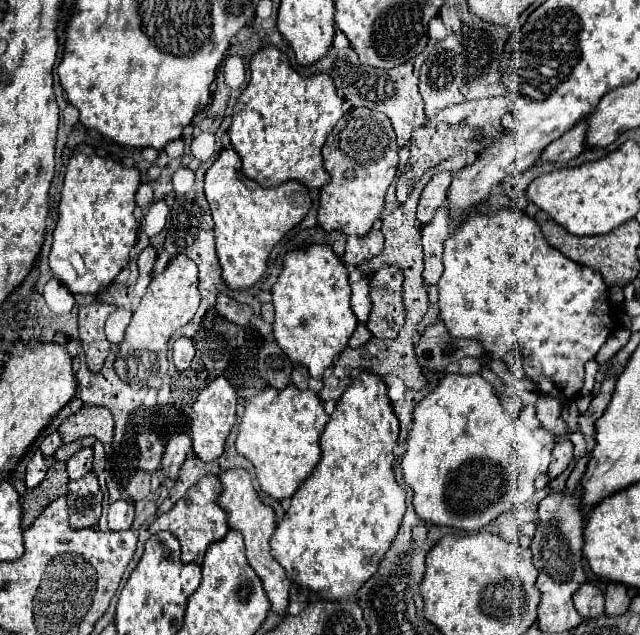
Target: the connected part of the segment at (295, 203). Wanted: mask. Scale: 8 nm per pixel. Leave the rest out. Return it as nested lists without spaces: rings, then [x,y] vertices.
[[[233,148],[221,150],[207,170],[205,196],[215,222],[215,242],[223,280],[233,290],[251,288],[263,276],[273,246],[299,224],[311,208],[309,190],[301,182],[289,180],[273,188],[261,188],[255,180],[243,176],[239,154]]]

